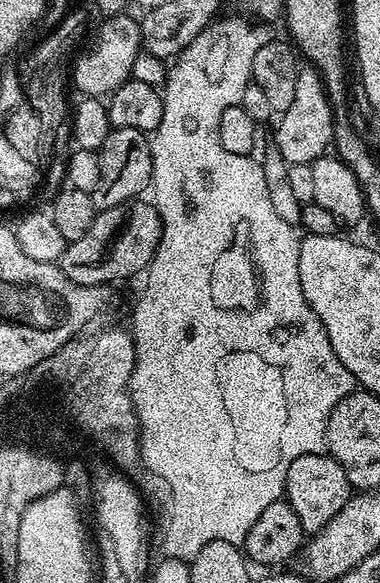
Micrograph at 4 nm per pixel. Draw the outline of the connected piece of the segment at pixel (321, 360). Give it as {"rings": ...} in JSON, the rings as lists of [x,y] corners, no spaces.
{"rings":[[[241,16],[234,17],[222,17],[210,22],[209,27],[199,32],[199,36],[195,36],[195,40],[191,40],[191,44],[187,44],[187,48],[181,51],[168,67],[168,77],[165,79],[161,95],[163,120],[159,120],[159,128],[151,131],[149,139],[153,165],[151,201],[161,213],[161,239],[144,275],[145,287],[141,290],[141,299],[133,306],[133,326],[131,325],[137,355],[129,380],[129,395],[137,413],[137,424],[141,428],[141,460],[152,474],[158,474],[163,476],[163,480],[167,480],[173,497],[169,519],[163,527],[165,535],[161,538],[161,546],[165,549],[164,557],[188,563],[192,562],[195,556],[199,556],[203,544],[211,544],[211,540],[227,540],[227,544],[235,547],[244,543],[251,524],[255,524],[255,520],[263,516],[263,511],[269,505],[282,501],[287,468],[291,460],[299,460],[299,456],[304,454],[326,453],[327,420],[335,404],[339,404],[343,396],[352,394],[355,389],[351,372],[336,358],[335,350],[328,340],[319,316],[312,310],[311,304],[301,291],[301,238],[296,234],[295,226],[283,220],[268,199],[261,162],[247,154],[235,156],[235,152],[227,152],[227,148],[223,148],[219,140],[219,120],[223,120],[223,112],[229,106],[238,105],[242,101],[245,89],[250,89],[255,52],[259,52],[263,44],[274,41],[275,38],[275,34],[268,30],[268,25],[252,26],[252,21]]]}

